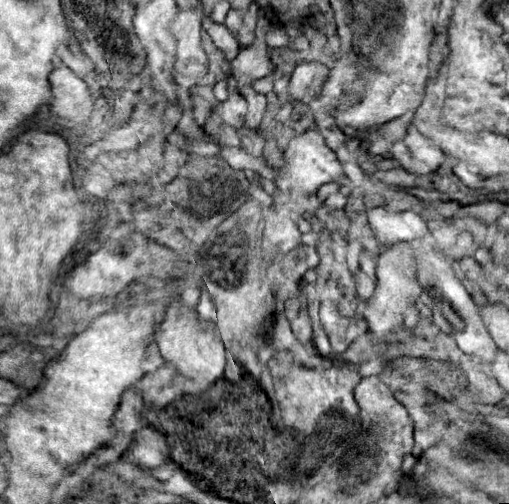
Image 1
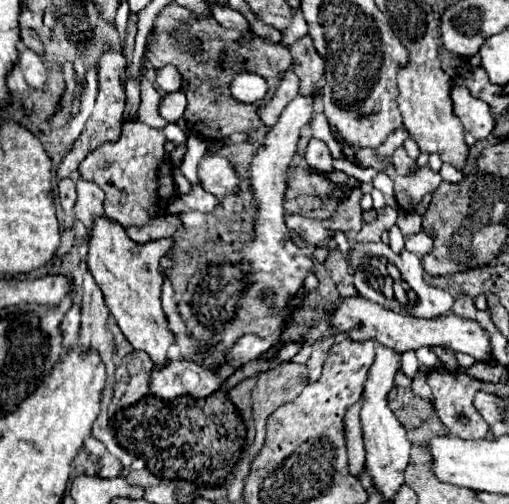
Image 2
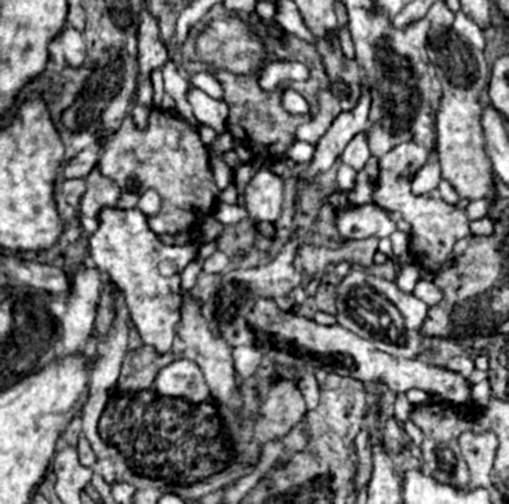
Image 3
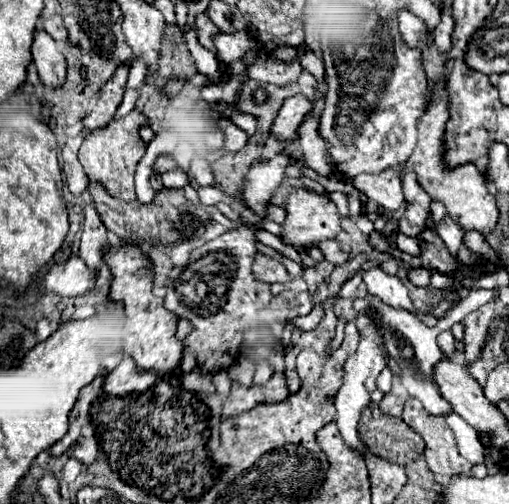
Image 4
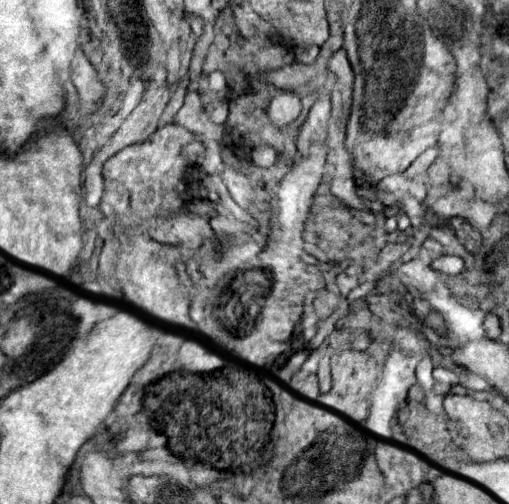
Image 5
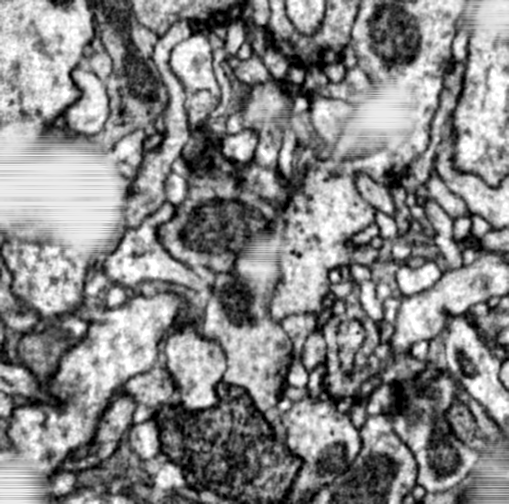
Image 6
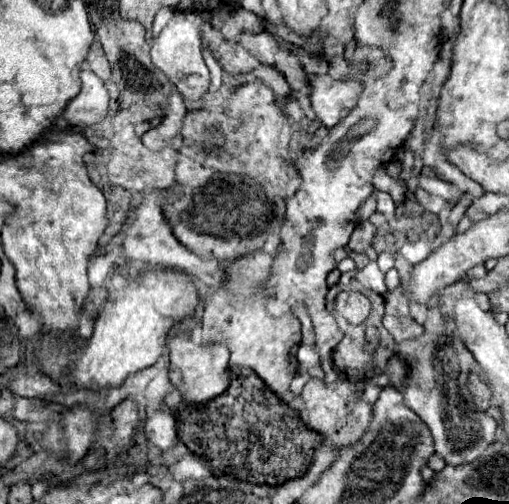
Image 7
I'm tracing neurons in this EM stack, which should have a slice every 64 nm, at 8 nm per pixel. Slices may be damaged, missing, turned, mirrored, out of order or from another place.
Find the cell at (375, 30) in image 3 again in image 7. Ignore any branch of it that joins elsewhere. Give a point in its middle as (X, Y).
(335, 177)

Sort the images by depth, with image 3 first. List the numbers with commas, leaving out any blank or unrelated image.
3, 2, 5, 4, 1, 6, 7

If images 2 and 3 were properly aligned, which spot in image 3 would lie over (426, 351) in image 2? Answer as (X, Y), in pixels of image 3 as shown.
(417, 394)

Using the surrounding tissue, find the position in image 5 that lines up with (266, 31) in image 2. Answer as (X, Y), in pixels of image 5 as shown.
(307, 45)

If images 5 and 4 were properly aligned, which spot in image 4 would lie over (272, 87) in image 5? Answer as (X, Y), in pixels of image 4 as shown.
(246, 76)

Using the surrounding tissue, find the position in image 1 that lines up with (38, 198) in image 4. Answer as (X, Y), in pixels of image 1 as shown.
(43, 198)

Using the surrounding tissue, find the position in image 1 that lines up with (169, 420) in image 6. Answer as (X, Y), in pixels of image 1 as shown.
(176, 424)

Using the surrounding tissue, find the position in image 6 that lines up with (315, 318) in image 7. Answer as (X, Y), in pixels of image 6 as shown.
(306, 342)

